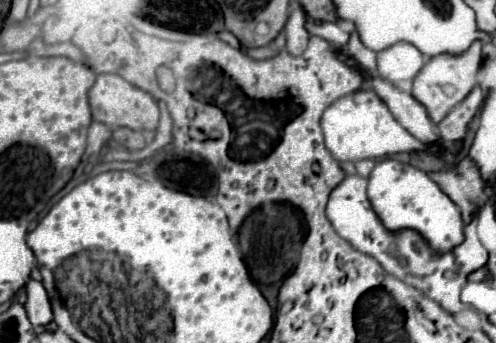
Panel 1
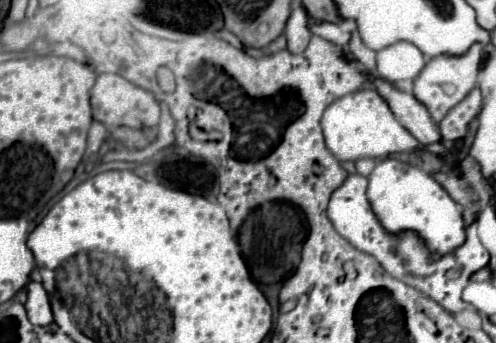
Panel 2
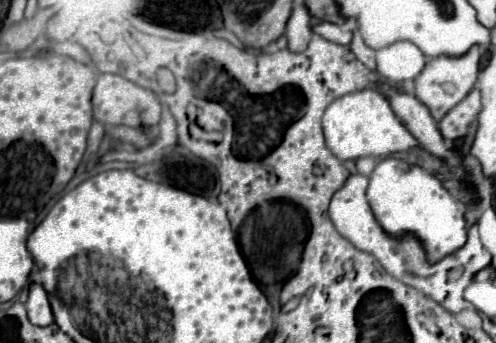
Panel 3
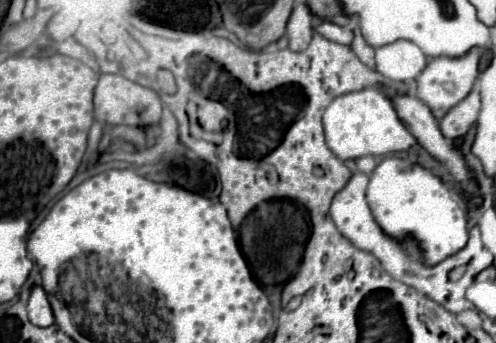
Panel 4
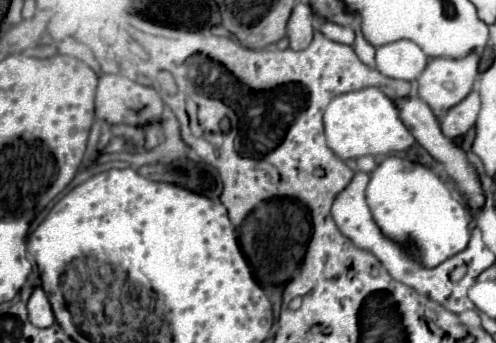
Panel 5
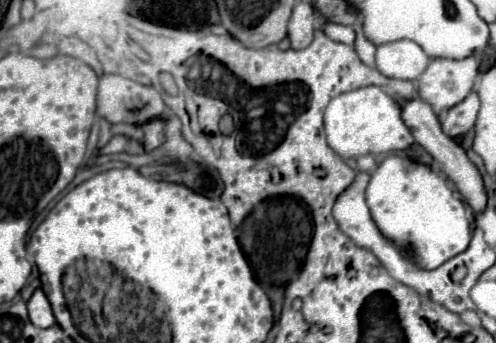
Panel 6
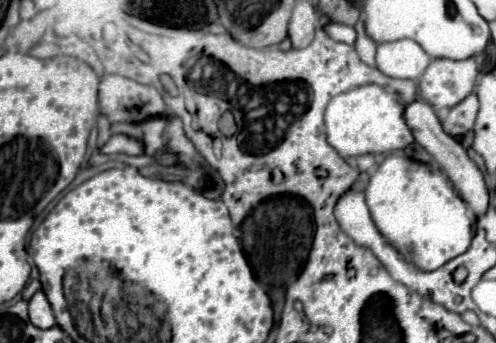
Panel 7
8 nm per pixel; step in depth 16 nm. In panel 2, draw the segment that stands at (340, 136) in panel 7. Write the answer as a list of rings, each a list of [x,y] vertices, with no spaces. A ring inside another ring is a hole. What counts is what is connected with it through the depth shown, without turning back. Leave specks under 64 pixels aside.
[[[364,88],[334,100],[322,116],[322,130],[328,150],[342,162],[384,158],[396,152],[410,152],[420,146],[420,142],[394,118],[388,102],[374,88]]]

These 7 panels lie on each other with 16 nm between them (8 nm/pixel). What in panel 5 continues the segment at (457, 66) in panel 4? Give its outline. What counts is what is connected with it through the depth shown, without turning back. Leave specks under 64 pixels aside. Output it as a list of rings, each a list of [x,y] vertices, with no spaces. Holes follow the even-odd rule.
[[[478,54],[462,60],[434,58],[418,78],[418,98],[422,98],[436,116],[462,102],[478,76]]]

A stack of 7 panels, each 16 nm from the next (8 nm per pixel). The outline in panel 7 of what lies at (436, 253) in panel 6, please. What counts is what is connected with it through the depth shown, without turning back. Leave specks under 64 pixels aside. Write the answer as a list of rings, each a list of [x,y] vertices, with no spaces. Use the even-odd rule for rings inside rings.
[[[390,154],[364,188],[366,204],[380,234],[422,272],[432,272],[464,254],[472,242],[472,216],[452,182],[434,164]]]

